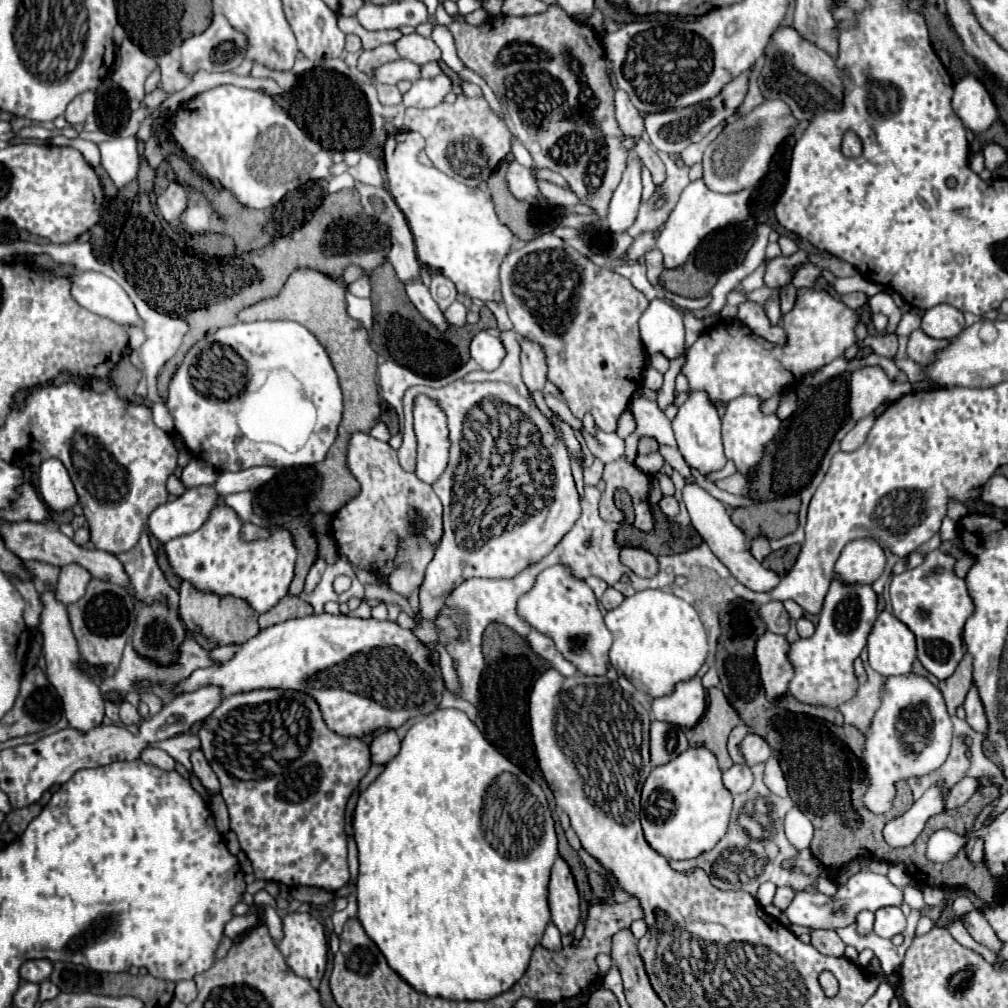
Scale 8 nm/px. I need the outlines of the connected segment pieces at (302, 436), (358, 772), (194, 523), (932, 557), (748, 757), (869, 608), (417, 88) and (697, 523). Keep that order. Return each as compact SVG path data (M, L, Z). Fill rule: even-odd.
M262 320L238 322L196 342L172 374L166 406L174 418L174 430L192 456L210 462L218 472L240 472L254 466L288 468L322 462L342 418L342 392L316 336L290 320Z
M252 690L244 694L234 694L230 698L224 698L220 706L202 722L200 732L200 750L204 752L204 758L216 772L220 786L222 786L222 798L230 812L230 830L238 836L240 848L250 860L254 868L254 876L268 882L282 882L286 886L314 886L328 892L336 892L342 886L348 884L348 862L346 862L346 834L344 834L344 810L348 796L358 786L358 782L366 776L370 768L370 752L368 746L360 738L344 738L336 736L328 726L324 724L318 704L304 692L292 692L292 690Z
M212 486L188 488L188 492L184 492L180 498L152 510L144 530L160 544L166 544L172 538L198 530L216 502L218 496L212 492Z
M934 550L928 552L926 560L920 566L892 576L892 584L890 584L894 616L914 632L918 644L918 660L938 680L950 678L958 662L962 660L966 652L962 642L962 630L966 620L974 612L974 602L970 598L966 580L954 574L954 564L956 564L954 556L942 550ZM936 566L942 568L942 574L934 576L932 570Z
M752 732L740 742L740 752L742 752L748 766L754 766L758 762L766 762L770 758L770 754L772 754L766 740L762 740L760 736L756 736Z
M832 580L814 636L790 644L788 660L794 668L794 678L788 684L788 694L802 704L826 708L838 708L852 700L858 690L854 660L866 646L876 616L876 594L868 584L836 584L836 580Z
M440 74L436 78L428 78L428 80L420 78L404 94L404 106L432 108L432 106L444 102L444 96L448 92L452 92L452 80L446 74Z
M686 482L686 486L682 488L682 502L684 502L684 506L686 506L688 514L690 514L694 530L702 536L702 540L708 544L708 548L718 556L718 560L732 572L732 576L740 584L748 586L754 592L768 592L768 590L772 590L778 584L780 576L776 572L772 572L772 570L762 568L762 564L756 562L756 558L750 552L750 542L746 540L742 530L732 524L728 508L720 500L712 498L700 486L696 486L692 482Z

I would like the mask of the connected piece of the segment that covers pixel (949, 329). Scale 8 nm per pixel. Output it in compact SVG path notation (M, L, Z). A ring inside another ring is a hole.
M938 304L924 312L922 332L936 340L952 340L964 330L964 316L950 304Z

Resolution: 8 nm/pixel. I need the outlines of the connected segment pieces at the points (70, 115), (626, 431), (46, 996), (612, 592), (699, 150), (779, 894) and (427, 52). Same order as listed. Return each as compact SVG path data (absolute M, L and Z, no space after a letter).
M92 90L78 94L66 108L66 120L74 126L74 124L82 124L86 122L88 114L94 112L96 106L96 94Z
M625 411L622 413L618 420L617 434L625 439L630 434L632 434L636 429L636 422L633 414L630 411Z
M44 980L44 982L40 982L40 1002L44 1002L44 1000L50 1000L52 996L58 996L58 986L54 986L50 980Z
M606 588L606 592L604 592L602 598L600 598L600 602L602 602L602 606L604 606L606 610L618 608L618 606L622 604L622 600L624 600L624 596L622 596L616 588Z
M720 122L712 132L708 132L700 142L696 142L696 144L690 144L682 154L680 154L680 158L682 158L682 162L686 164L686 166L692 166L692 164L696 164L696 162L700 162L702 160L702 154L704 154L704 150L706 150L706 146L722 132L722 128L726 126L726 122Z
M780 886L780 888L776 890L776 896L774 896L774 906L780 908L780 910L784 910L784 908L792 902L794 894L796 894L796 892L794 892L790 886Z
M416 32L408 34L408 36L402 36L394 46L396 46L400 58L410 60L418 66L428 64L428 62L438 62L440 56L442 56L440 48L434 44L432 38L424 38Z

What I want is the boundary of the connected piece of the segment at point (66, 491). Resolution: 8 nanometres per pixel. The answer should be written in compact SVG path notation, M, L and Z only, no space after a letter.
M56 458L42 462L38 488L44 504L54 512L66 512L78 502L72 480L64 464L60 464L60 460Z

